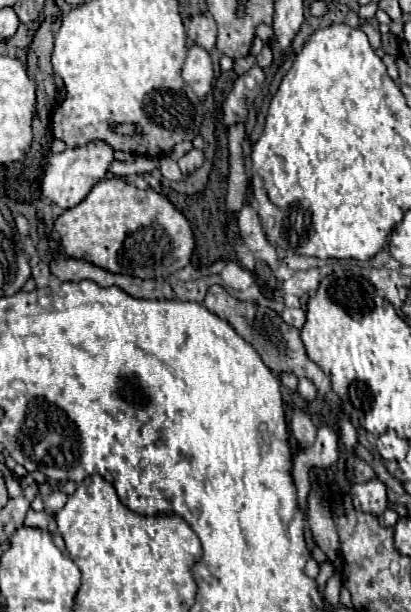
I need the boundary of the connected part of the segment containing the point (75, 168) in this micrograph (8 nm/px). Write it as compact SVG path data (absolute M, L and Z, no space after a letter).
M102 140L88 142L86 146L78 146L78 148L68 148L60 154L50 154L46 158L44 178L40 184L42 196L48 198L50 202L58 204L64 210L74 208L88 196L88 192L92 190L92 186L96 182L106 178L106 172L108 172L108 166L112 160L114 160L114 150L108 142L102 142Z

